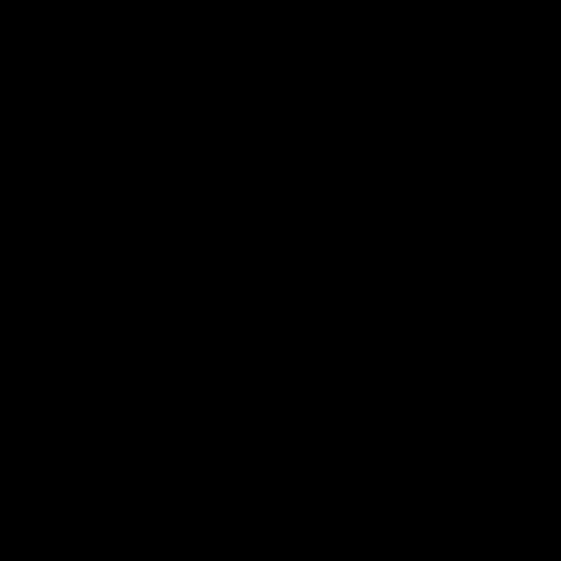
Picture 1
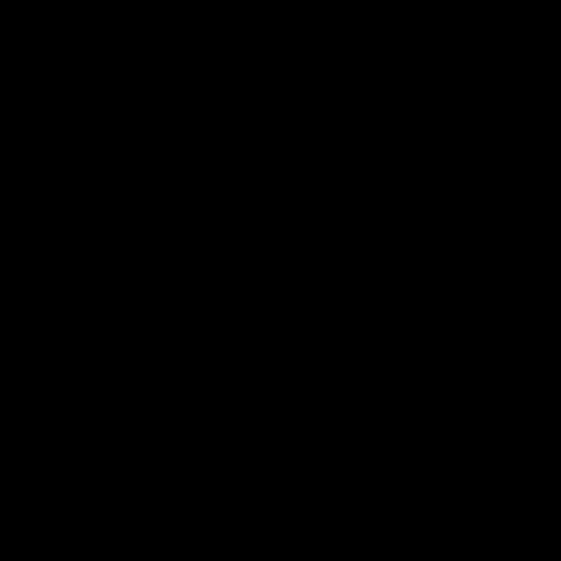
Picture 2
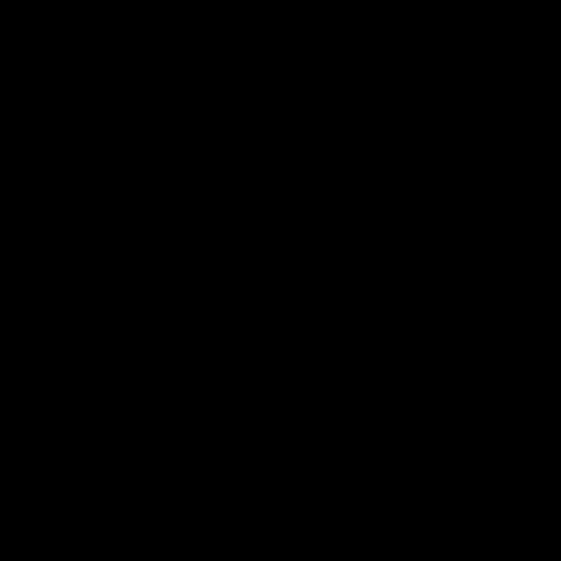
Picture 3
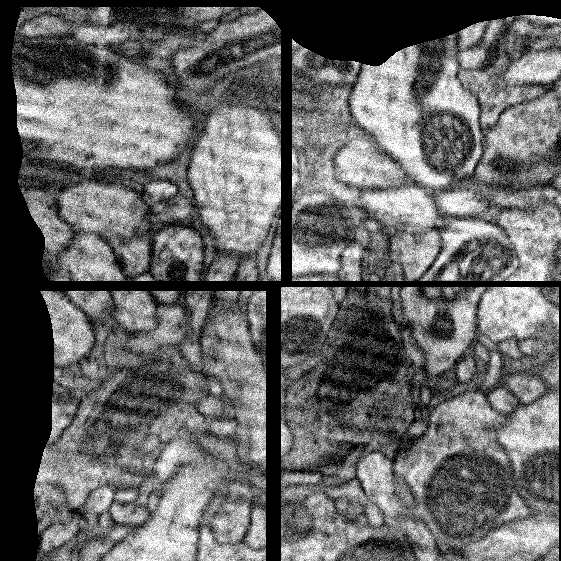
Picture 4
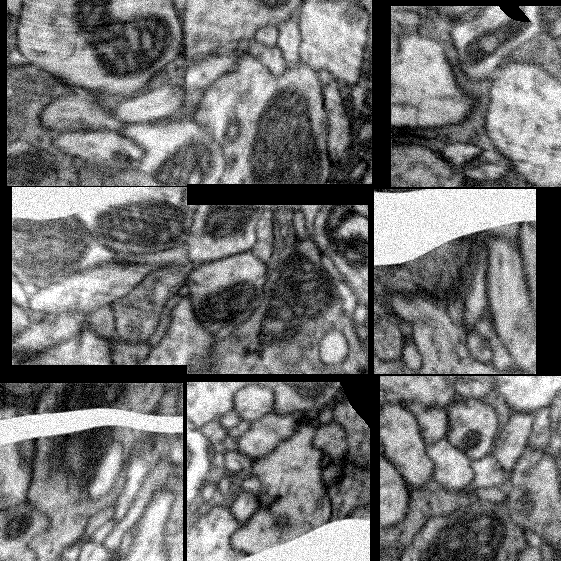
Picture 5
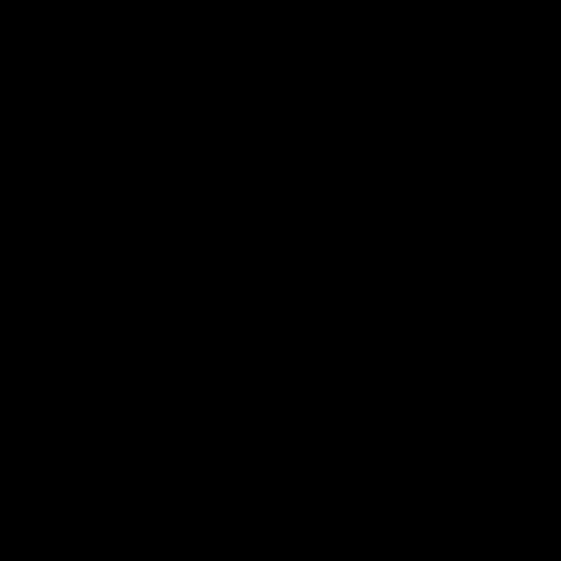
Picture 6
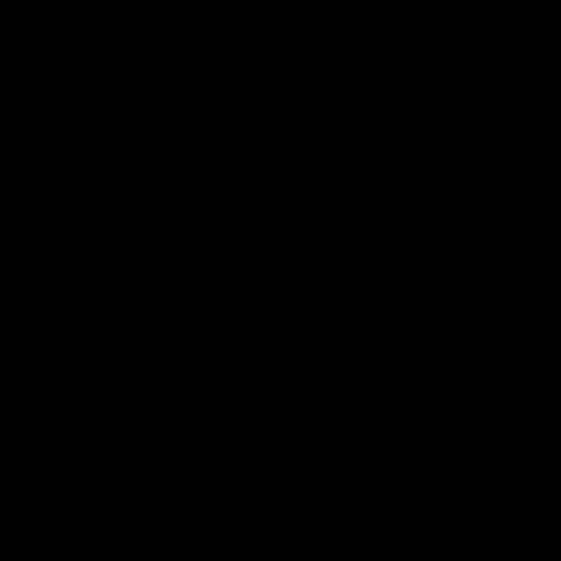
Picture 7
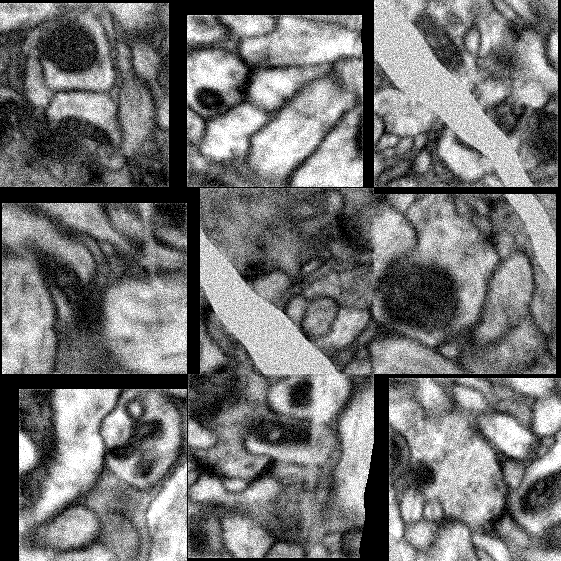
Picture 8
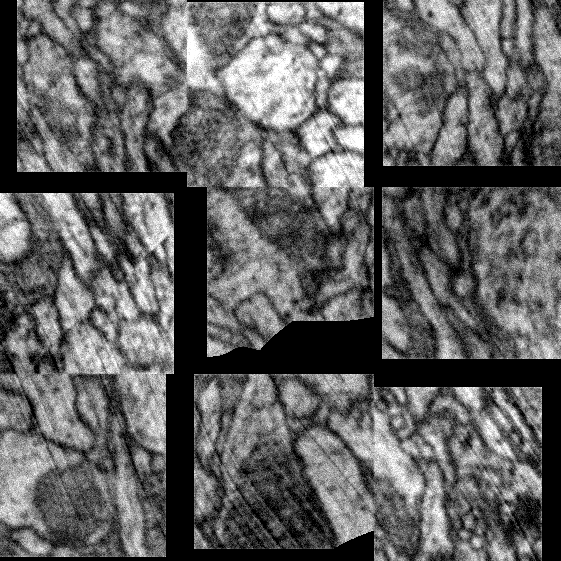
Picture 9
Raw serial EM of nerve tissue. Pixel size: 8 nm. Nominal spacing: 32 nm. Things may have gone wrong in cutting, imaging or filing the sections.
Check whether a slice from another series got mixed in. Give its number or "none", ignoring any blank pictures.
9

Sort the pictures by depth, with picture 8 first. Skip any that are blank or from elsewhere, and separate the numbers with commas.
8, 5, 4

